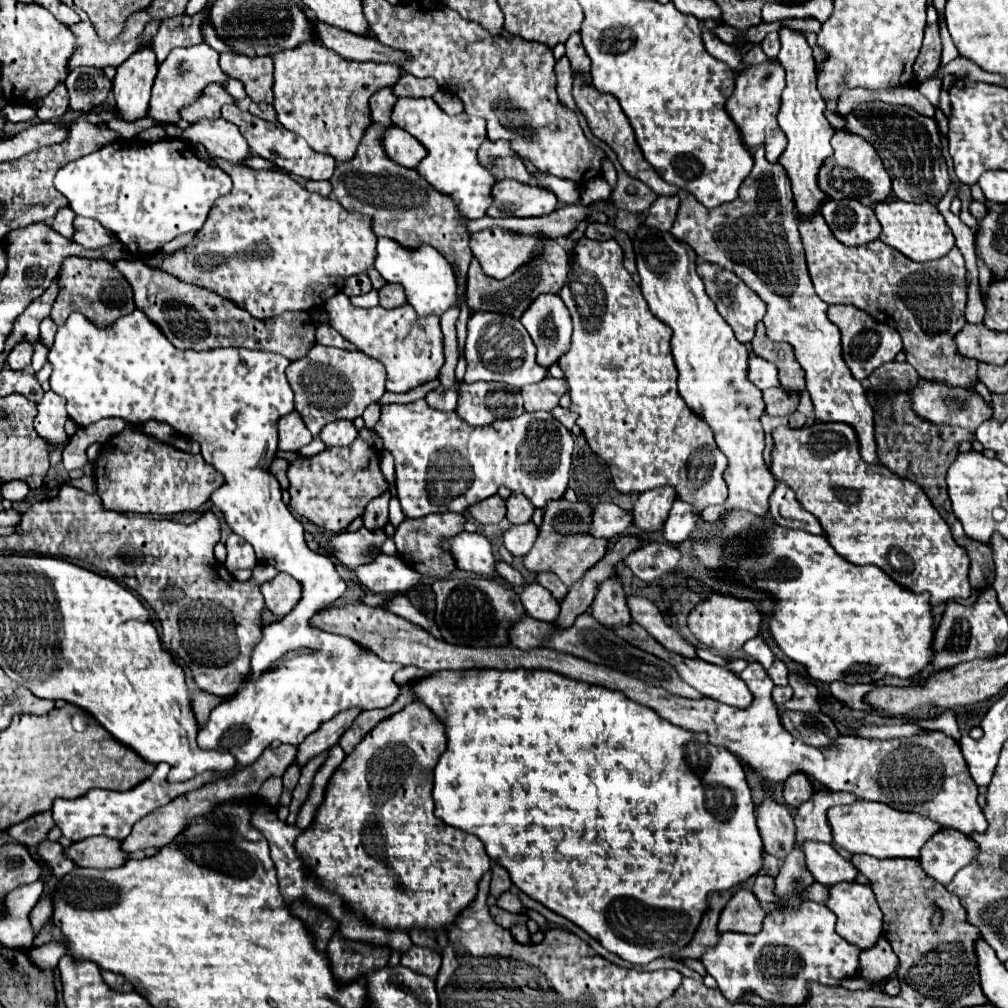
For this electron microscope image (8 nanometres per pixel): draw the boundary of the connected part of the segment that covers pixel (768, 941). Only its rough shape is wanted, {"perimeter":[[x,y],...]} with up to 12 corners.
{"perimeter":[[824,903],[724,933],[702,963],[728,1001],[804,1005],[840,985],[860,949]]}

